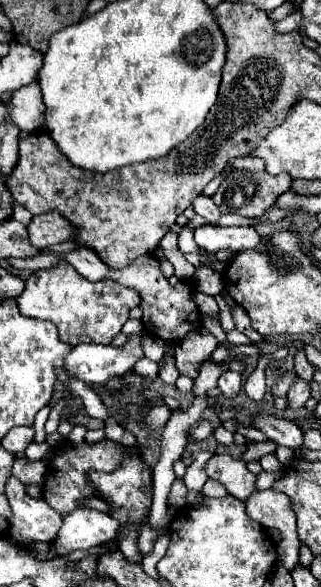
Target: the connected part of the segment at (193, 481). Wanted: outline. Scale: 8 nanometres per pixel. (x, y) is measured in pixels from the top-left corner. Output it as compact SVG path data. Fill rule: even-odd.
M197 452L195 454L195 460L193 464L187 468L185 476L183 476L183 482L187 486L187 490L193 490L193 492L201 492L203 484L207 482L207 474L205 474L205 462L207 458L213 456L211 452Z

